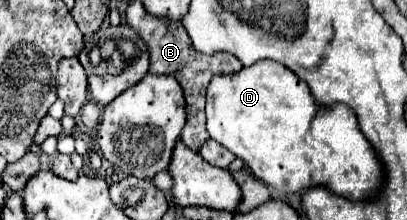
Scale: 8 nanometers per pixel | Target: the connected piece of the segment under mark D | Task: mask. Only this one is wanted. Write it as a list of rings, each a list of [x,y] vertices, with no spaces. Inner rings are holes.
[[[264,59],[236,73],[214,75],[206,91],[206,117],[206,129],[210,137],[234,153],[238,159],[242,159],[252,169],[256,179],[280,191],[302,193],[314,183],[324,185],[336,195],[344,195],[346,199],[360,201],[376,195],[376,191],[382,187],[380,161],[358,129],[354,111],[350,111],[346,105],[334,105],[330,109],[320,107],[310,95],[308,85],[296,77],[294,71],[272,59]]]

